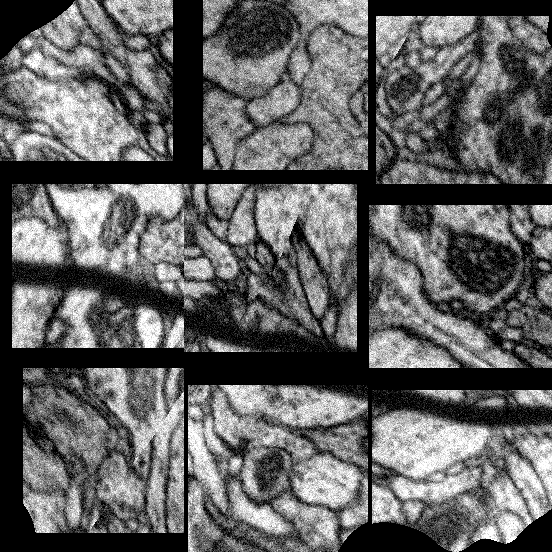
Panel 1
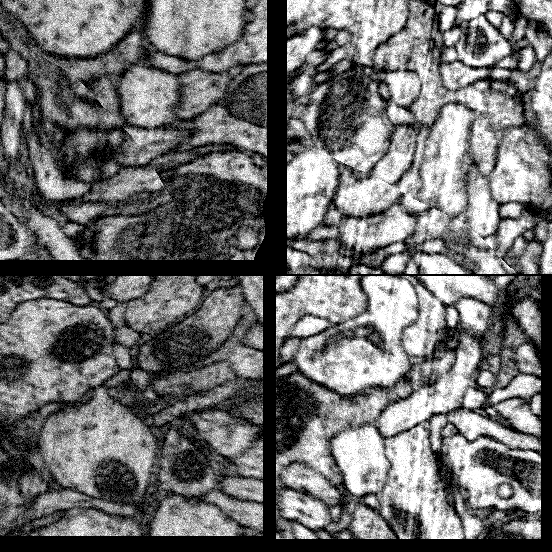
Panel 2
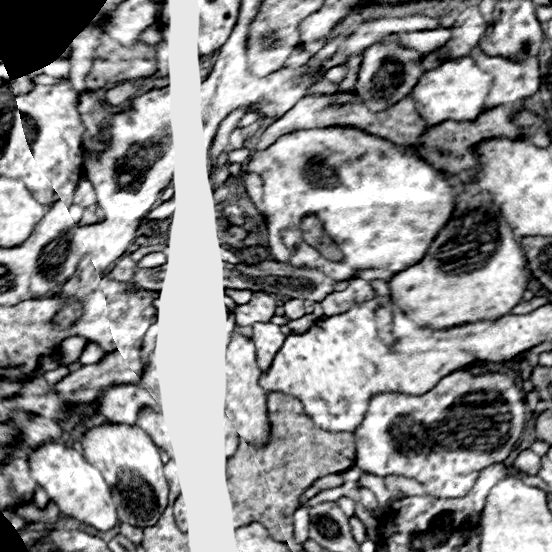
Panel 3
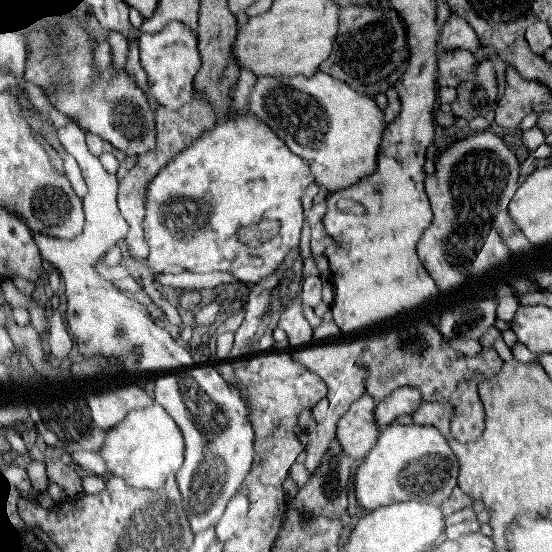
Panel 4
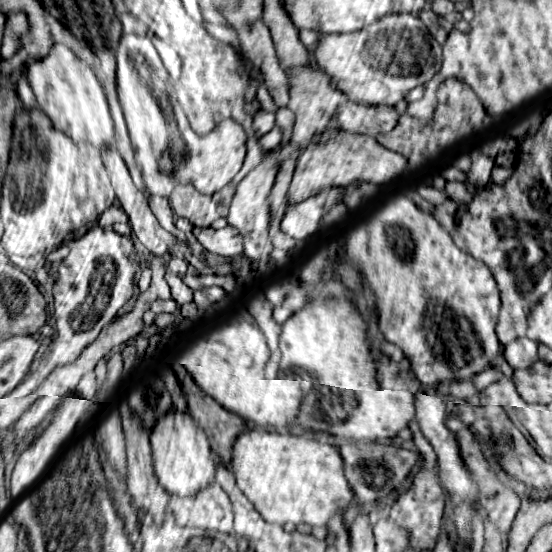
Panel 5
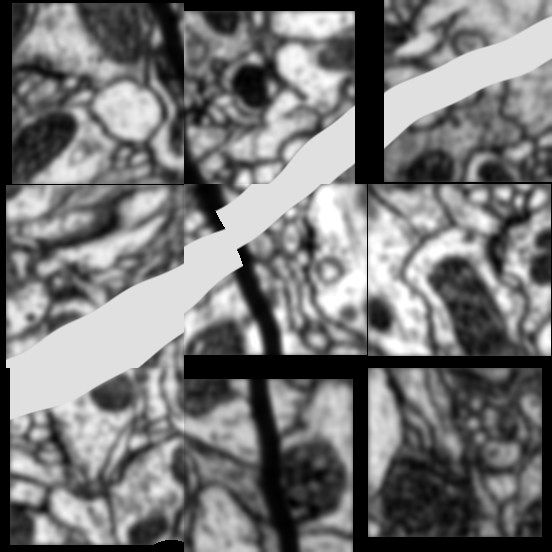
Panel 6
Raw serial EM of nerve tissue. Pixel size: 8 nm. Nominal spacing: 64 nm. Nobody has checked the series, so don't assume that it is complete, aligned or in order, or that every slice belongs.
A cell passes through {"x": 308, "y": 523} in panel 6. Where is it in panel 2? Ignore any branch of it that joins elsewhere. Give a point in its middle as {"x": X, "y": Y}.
{"x": 105, "y": 449}

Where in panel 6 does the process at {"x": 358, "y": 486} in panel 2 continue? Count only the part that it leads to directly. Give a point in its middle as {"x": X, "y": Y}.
{"x": 131, "y": 108}

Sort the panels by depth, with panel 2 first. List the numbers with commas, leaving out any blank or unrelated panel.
2, 5, 1, 3, 4, 6

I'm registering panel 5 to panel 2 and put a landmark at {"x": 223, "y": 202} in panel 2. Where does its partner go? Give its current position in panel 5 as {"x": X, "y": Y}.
{"x": 75, "y": 546}

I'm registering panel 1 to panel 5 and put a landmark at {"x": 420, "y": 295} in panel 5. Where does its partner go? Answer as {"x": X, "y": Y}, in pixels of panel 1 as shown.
{"x": 440, "y": 247}

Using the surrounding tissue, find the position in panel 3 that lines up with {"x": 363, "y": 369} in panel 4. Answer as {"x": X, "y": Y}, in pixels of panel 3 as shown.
{"x": 256, "y": 426}

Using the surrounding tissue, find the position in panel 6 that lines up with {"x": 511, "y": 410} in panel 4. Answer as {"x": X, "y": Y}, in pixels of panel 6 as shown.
{"x": 533, "y": 83}

